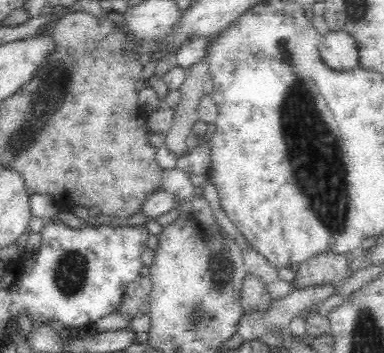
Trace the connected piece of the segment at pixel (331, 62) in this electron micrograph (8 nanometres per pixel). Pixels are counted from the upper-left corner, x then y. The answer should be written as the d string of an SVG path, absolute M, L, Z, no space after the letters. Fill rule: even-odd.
M328 31L318 45L321 58L329 68L347 71L359 66L357 39L343 31Z

